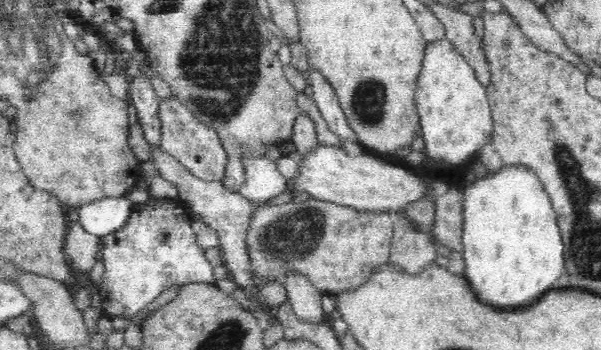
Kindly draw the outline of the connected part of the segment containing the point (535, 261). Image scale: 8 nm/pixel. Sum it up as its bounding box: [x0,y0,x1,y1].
[462,167,564,306]

